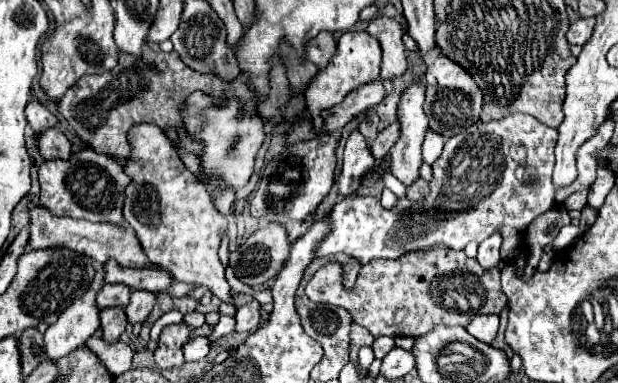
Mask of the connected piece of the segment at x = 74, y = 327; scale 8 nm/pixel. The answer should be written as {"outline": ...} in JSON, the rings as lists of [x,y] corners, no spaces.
{"outline":[[[97,270],[91,288],[85,296],[77,298],[67,310],[53,322],[45,338],[45,352],[51,360],[59,360],[67,356],[71,350],[83,346],[99,328],[99,308],[95,306],[95,294],[105,284],[103,270]]]}

